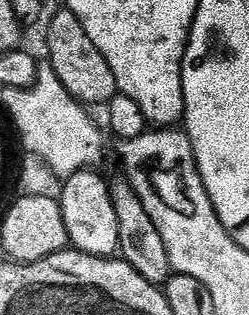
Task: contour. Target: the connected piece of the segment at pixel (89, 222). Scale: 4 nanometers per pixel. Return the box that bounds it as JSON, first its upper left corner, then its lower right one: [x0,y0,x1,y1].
[61,169,119,258]

